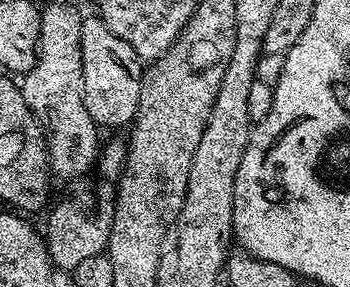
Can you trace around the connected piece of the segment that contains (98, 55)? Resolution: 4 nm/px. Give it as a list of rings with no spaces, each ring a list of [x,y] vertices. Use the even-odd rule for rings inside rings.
[[[86,16],[81,22],[81,63],[83,103],[87,107],[87,115],[91,115],[91,119],[98,127],[105,127],[105,125],[128,126],[137,116],[143,65],[135,55],[135,51],[131,51],[131,47],[127,47],[127,43],[123,43],[123,39],[119,39],[119,35],[115,35],[115,31],[111,31],[111,27],[107,27],[107,23],[103,23],[100,16]]]

